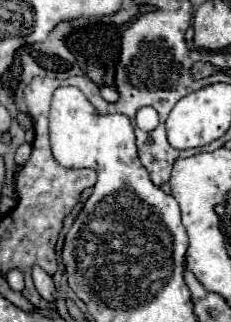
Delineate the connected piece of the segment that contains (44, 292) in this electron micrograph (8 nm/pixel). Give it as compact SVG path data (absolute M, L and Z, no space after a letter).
M39 265L33 267L33 281L35 281L35 287L39 291L39 295L47 301L55 301L57 299L57 291L55 291L55 285L53 285L53 279L49 273L45 273Z

